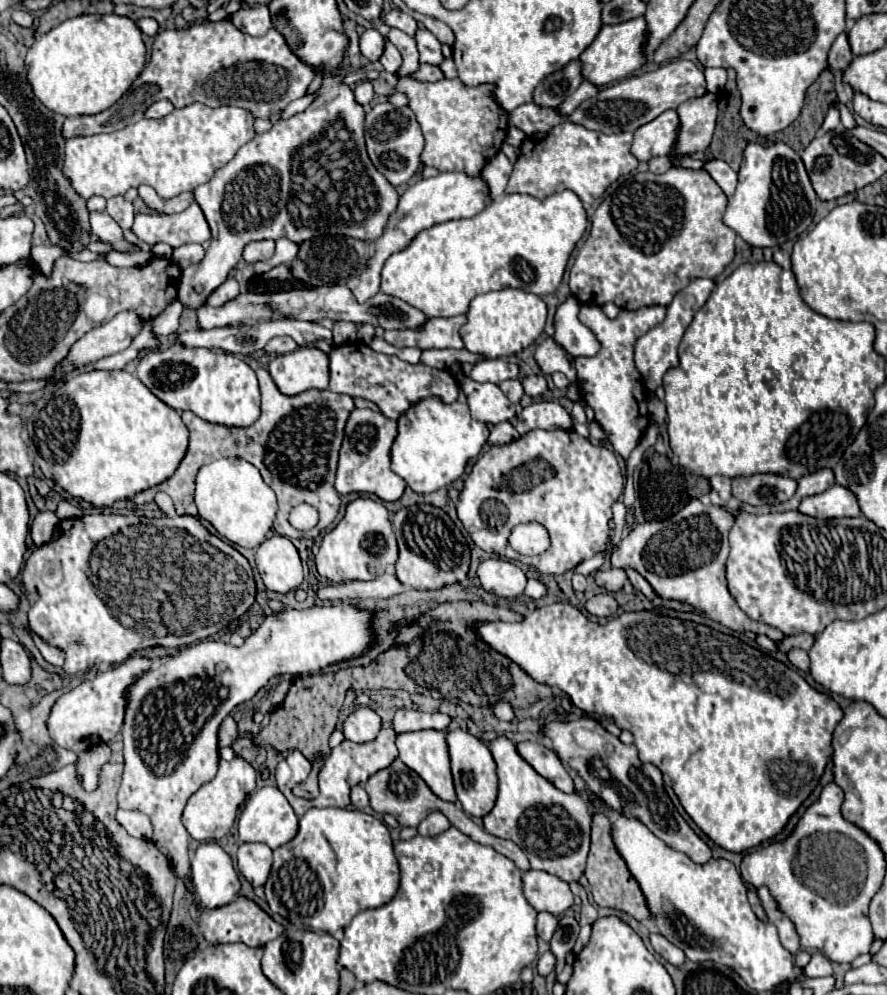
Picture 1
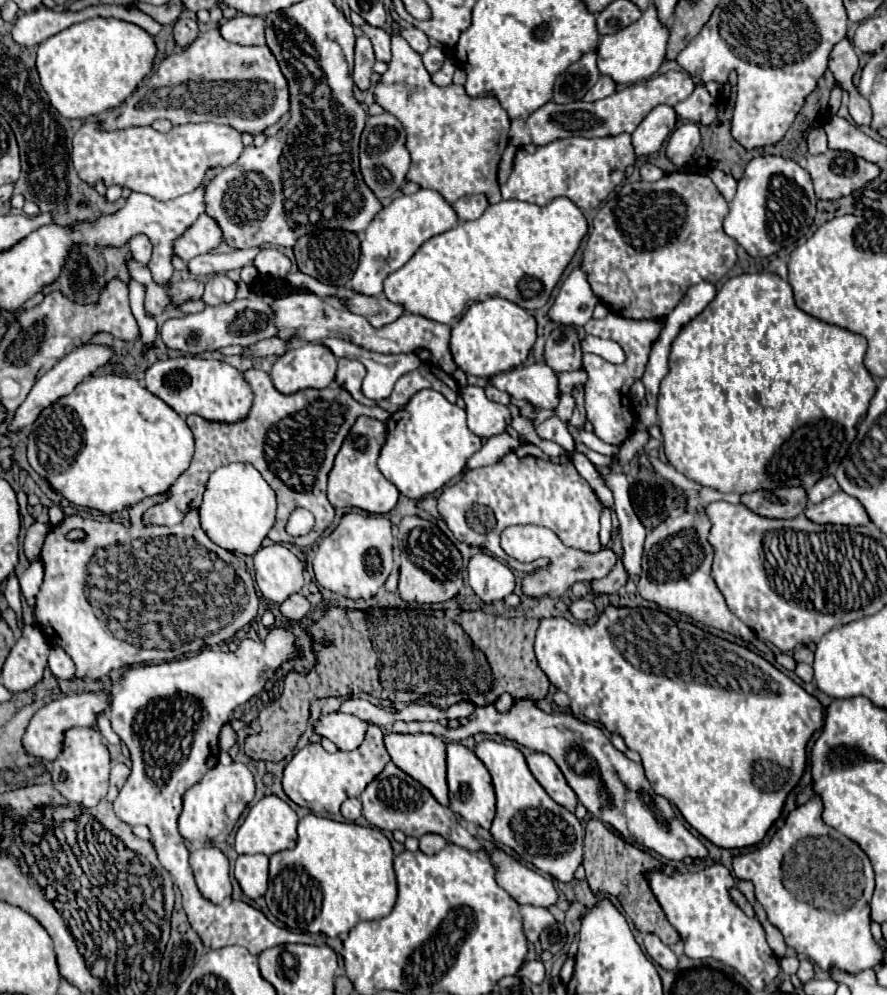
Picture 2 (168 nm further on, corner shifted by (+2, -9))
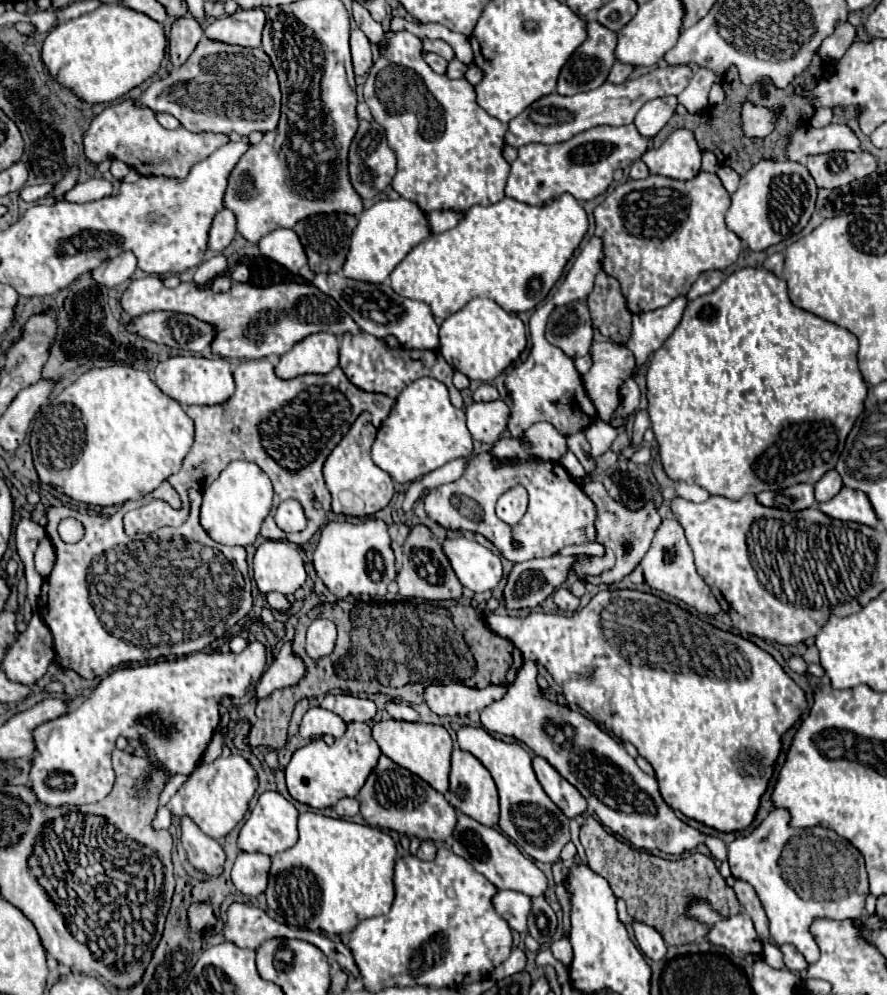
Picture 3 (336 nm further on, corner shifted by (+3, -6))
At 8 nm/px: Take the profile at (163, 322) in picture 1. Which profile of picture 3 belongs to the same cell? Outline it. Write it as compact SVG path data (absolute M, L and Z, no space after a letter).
M217 255L215 259L211 259L211 261L205 261L205 263L201 263L194 274L194 282L197 285L204 285L215 277L215 275L219 275L219 273L223 273L225 269L227 269L227 257L223 257L223 255Z

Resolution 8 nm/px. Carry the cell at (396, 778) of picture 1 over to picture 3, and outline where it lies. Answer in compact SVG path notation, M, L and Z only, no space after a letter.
M385 755L379 757L379 763L359 791L357 801L361 805L363 819L371 827L393 829L401 835L413 835L421 841L445 841L455 829L455 809L449 805L449 801L439 791L433 791L421 777L399 767Z

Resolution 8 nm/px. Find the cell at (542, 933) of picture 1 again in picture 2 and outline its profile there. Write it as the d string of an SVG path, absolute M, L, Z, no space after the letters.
M520 906L522 918L524 918L524 930L528 942L538 942L538 936L542 930L552 926L556 920L546 908L534 908L534 906Z

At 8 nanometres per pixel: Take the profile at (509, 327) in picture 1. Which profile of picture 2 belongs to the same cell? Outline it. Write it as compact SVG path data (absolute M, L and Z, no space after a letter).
M488 298L484 302L472 304L464 318L452 328L450 350L460 370L472 376L490 378L526 362L534 342L536 320L528 310L506 298Z

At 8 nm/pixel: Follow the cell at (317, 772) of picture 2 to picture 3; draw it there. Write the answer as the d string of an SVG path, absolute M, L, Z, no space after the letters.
M349 723L345 735L339 737L335 745L327 745L323 739L313 739L309 745L293 753L285 769L289 795L313 809L333 807L343 797L357 797L365 779L377 765L379 755L381 749L371 737L371 727L367 723Z

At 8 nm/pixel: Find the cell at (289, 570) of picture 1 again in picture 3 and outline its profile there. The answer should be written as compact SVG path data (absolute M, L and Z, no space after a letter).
M265 539L255 551L253 571L261 593L279 591L283 595L291 595L307 579L297 545L289 541Z

